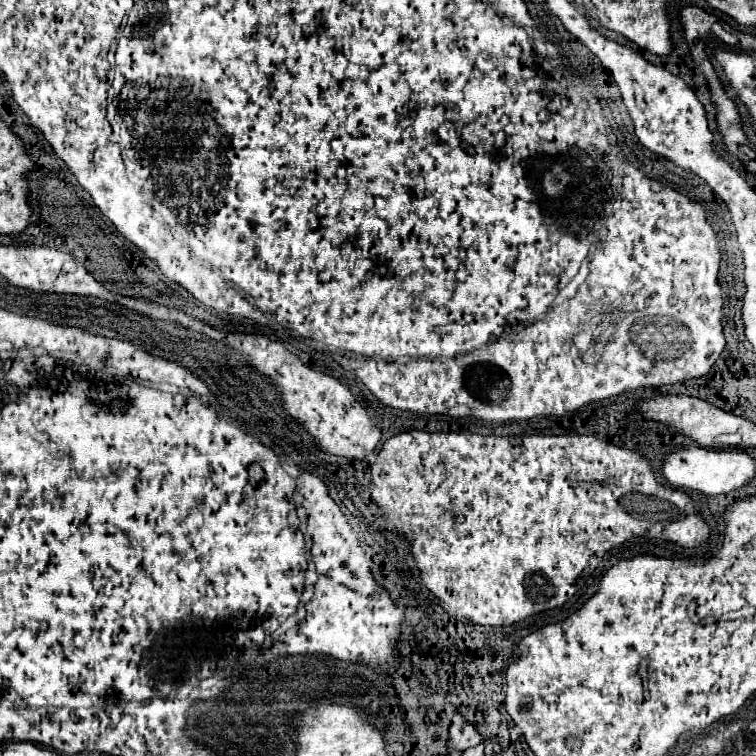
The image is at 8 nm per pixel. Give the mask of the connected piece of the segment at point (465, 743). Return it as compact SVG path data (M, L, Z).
M459 711L453 713L449 737L451 737L451 749L455 749L455 751L465 751L483 741L477 727L471 721L467 721Z

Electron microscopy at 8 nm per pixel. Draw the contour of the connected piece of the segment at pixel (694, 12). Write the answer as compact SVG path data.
M697 5L681 7L679 15L681 15L681 25L685 30L684 35L688 44L696 41L698 37L703 37L707 31L711 31L712 25L719 21L715 15L707 13L705 9L701 9Z

